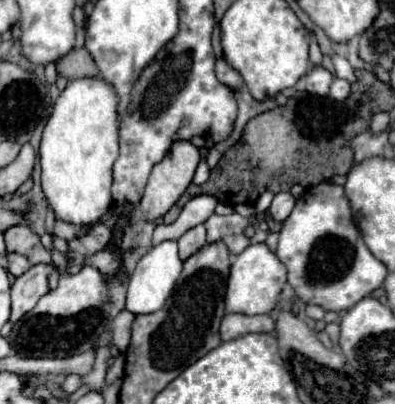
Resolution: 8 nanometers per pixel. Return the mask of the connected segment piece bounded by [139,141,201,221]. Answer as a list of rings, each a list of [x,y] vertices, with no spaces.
[[[179,141],[179,143],[175,143],[171,147],[169,155],[161,163],[157,163],[153,167],[153,173],[149,177],[145,195],[143,195],[143,199],[139,203],[139,211],[141,211],[141,215],[143,215],[145,221],[157,221],[157,219],[161,219],[177,203],[177,199],[185,193],[185,189],[193,181],[193,175],[195,175],[195,169],[197,169],[199,161],[201,161],[199,149],[193,143],[189,143],[189,141]]]

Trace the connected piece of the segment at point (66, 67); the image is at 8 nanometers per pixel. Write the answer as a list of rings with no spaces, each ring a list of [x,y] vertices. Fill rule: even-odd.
[[[71,49],[67,55],[63,55],[57,61],[57,71],[65,79],[95,77],[95,75],[99,75],[99,69],[95,67],[95,61],[91,59],[87,49]]]

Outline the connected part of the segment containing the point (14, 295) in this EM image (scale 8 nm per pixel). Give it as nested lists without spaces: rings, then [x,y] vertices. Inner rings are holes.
[[[53,263],[35,265],[11,285],[11,321],[21,319],[49,291],[49,275],[57,271]]]

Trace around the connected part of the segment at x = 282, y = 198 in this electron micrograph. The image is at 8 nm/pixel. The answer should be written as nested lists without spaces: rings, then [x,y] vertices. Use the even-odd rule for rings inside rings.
[[[283,191],[283,193],[277,193],[271,207],[269,207],[269,213],[275,221],[285,221],[289,217],[289,213],[293,211],[295,207],[295,197],[289,193],[289,191]]]

